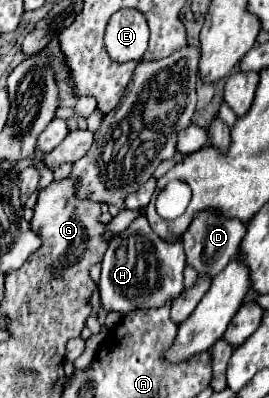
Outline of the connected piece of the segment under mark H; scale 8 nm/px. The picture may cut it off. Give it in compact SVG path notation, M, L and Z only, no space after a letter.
M142 215L134 219L122 233L118 233L102 259L102 277L100 277L100 297L106 311L128 313L140 307L160 307L168 299L176 299L184 291L182 271L186 265L182 239L166 241L158 237L148 219Z

